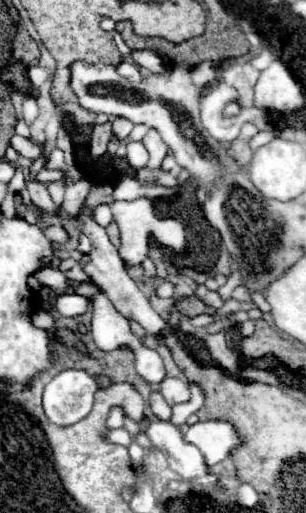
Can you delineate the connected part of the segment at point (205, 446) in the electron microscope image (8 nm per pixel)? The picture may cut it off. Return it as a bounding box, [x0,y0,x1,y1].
[185,421,245,467]

